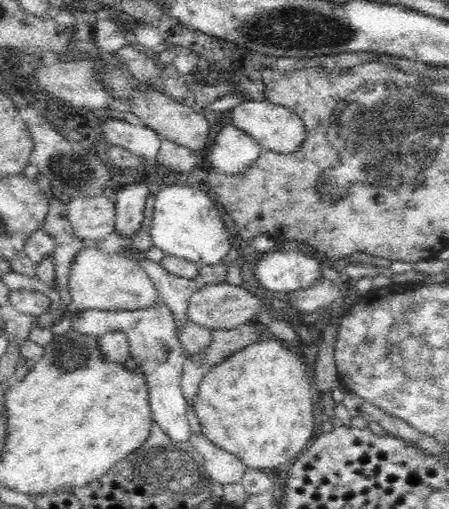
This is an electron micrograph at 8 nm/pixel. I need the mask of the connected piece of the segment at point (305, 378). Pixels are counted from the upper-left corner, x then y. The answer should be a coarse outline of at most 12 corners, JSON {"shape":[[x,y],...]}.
{"shape":[[265,337],[207,369],[202,434],[283,471],[319,433],[301,356]]}

